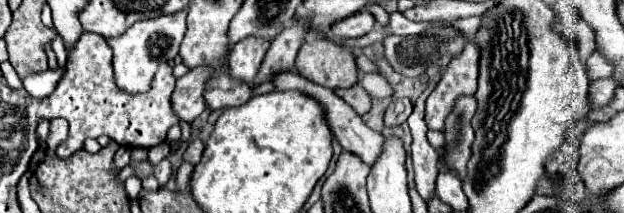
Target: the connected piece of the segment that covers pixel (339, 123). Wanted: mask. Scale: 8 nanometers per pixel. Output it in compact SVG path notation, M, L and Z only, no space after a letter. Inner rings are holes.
M294 71L280 73L280 75L276 75L272 81L276 83L276 89L280 89L280 91L286 91L286 89L298 89L298 91L308 93L308 95L312 95L314 99L318 99L318 101L324 105L324 109L326 109L328 125L330 125L334 137L340 141L340 145L342 145L346 151L350 151L350 153L354 153L356 157L360 157L362 163L366 163L368 167L374 165L374 161L376 161L378 155L382 153L384 137L382 137L380 133L372 131L372 129L368 129L368 127L364 125L364 121L360 119L360 115L354 113L352 107L346 105L340 97L336 97L334 91L330 91L330 89L326 89L326 87L320 87L320 85L314 85L314 83L310 83L308 79L304 79L302 75L298 75L298 73L294 73Z

